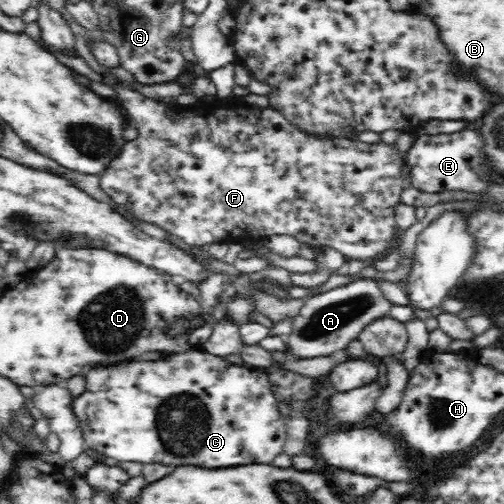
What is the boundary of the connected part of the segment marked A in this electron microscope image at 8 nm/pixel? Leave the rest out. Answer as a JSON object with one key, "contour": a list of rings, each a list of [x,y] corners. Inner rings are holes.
{"contour":[[[370,277],[312,295],[305,299],[304,306],[293,320],[293,332],[286,337],[289,346],[286,350],[300,358],[328,357],[335,351],[343,351],[351,341],[359,339],[364,325],[388,316],[392,306],[392,302],[384,298],[380,282]]]}

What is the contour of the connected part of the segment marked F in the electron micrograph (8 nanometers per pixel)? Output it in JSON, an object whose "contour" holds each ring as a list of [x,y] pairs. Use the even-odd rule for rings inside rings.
{"contour":[[[104,74],[104,75],[102,75],[102,76],[103,76],[103,77],[104,77],[104,80],[106,80],[106,84],[108,84],[108,86],[110,86],[110,88],[112,88],[112,90],[114,90],[114,92],[116,92],[116,94],[117,94],[117,96],[118,96],[118,98],[117,98],[117,100],[118,100],[118,101],[119,101],[119,104],[120,104],[120,106],[121,106],[121,107],[122,107],[122,108],[123,108],[123,109],[124,109],[124,110],[125,110],[125,113],[126,113],[126,116],[128,116],[128,118],[130,118],[130,120],[132,120],[132,121],[133,121],[133,122],[134,122],[134,124],[135,124],[135,125],[136,125],[136,128],[137,128],[137,131],[138,131],[138,137],[137,137],[137,138],[136,138],[136,139],[135,139],[135,140],[132,140],[132,141],[128,141],[128,142],[127,142],[127,143],[126,143],[126,144],[125,144],[125,145],[124,145],[124,146],[123,146],[123,147],[122,147],[122,150],[121,150],[121,151],[120,151],[120,154],[119,154],[119,155],[118,155],[118,156],[117,156],[117,157],[116,157],[116,158],[114,158],[114,160],[113,160],[113,162],[112,162],[112,163],[110,163],[110,166],[109,166],[109,167],[108,167],[108,168],[107,168],[107,169],[106,169],[106,170],[105,170],[105,171],[104,171],[104,172],[103,172],[103,173],[102,173],[102,174],[100,174],[100,176],[99,176],[99,185],[100,185],[100,186],[101,186],[101,189],[102,189],[102,190],[103,190],[103,191],[104,191],[104,192],[105,192],[105,193],[106,193],[106,194],[108,194],[108,196],[109,196],[109,197],[110,197],[110,198],[111,198],[111,199],[112,199],[112,200],[113,200],[113,201],[114,201],[114,202],[117,202],[117,203],[118,203],[118,204],[124,204],[124,206],[128,206],[128,207],[129,207],[129,210],[130,210],[130,211],[131,211],[131,212],[135,212],[135,216],[137,216],[137,218],[141,218],[141,220],[145,220],[145,221],[146,221],[146,222],[150,222],[150,223],[152,223],[152,224],[156,224],[156,225],[158,225],[158,226],[160,226],[160,227],[162,227],[162,228],[164,228],[164,230],[167,230],[167,232],[171,232],[171,233],[172,233],[172,234],[176,234],[176,235],[178,235],[178,236],[179,236],[179,237],[180,237],[180,238],[181,238],[181,239],[182,239],[182,240],[184,240],[184,242],[185,242],[185,243],[186,243],[186,244],[189,244],[189,245],[190,245],[190,246],[204,246],[204,245],[207,245],[207,244],[214,244],[214,243],[227,243],[227,244],[228,244],[228,243],[230,243],[230,242],[243,242],[243,243],[245,243],[245,246],[247,246],[247,244],[250,244],[250,242],[252,242],[252,241],[256,241],[256,240],[260,240],[260,241],[263,241],[263,240],[264,240],[264,239],[266,239],[266,238],[268,238],[268,236],[270,236],[270,235],[275,235],[275,234],[280,234],[280,235],[290,235],[290,236],[292,236],[292,237],[294,237],[294,239],[296,239],[296,240],[298,240],[298,242],[300,242],[300,244],[302,244],[302,243],[306,243],[306,244],[309,244],[309,245],[310,245],[310,246],[311,246],[311,247],[315,247],[315,248],[317,248],[317,250],[320,250],[320,251],[322,251],[322,250],[324,250],[324,248],[326,248],[326,246],[330,246],[330,248],[334,248],[334,250],[338,250],[338,252],[340,252],[340,253],[342,253],[342,254],[343,254],[343,256],[344,256],[344,257],[348,257],[348,258],[352,258],[352,259],[354,259],[354,260],[361,260],[361,261],[363,261],[363,260],[368,260],[368,258],[376,258],[376,256],[380,256],[380,254],[384,254],[384,252],[386,252],[386,250],[390,250],[390,246],[396,246],[396,244],[394,244],[394,238],[396,238],[396,227],[397,227],[397,224],[396,224],[396,207],[397,207],[397,206],[398,206],[398,205],[399,205],[399,204],[400,204],[400,203],[401,203],[401,201],[400,201],[400,194],[402,194],[402,190],[404,190],[404,188],[407,188],[407,187],[410,187],[410,186],[411,186],[411,184],[410,184],[410,182],[409,182],[409,181],[408,181],[408,179],[406,179],[406,178],[404,178],[404,176],[402,176],[402,170],[404,170],[404,158],[402,158],[402,154],[400,154],[400,152],[399,152],[399,151],[398,151],[398,150],[397,150],[397,149],[396,149],[396,146],[392,146],[392,144],[386,144],[386,142],[384,142],[384,141],[382,141],[382,142],[380,142],[380,143],[379,143],[379,144],[370,144],[370,143],[368,143],[368,142],[362,142],[362,141],[360,141],[360,140],[358,140],[358,139],[354,139],[354,138],[346,138],[346,137],[342,137],[342,136],[332,136],[332,135],[331,135],[331,134],[329,134],[329,133],[327,133],[327,134],[321,134],[321,133],[315,133],[315,134],[310,134],[310,133],[309,133],[309,132],[308,132],[308,131],[307,131],[307,130],[302,130],[302,129],[301,129],[301,128],[298,128],[298,127],[297,127],[297,126],[294,126],[294,125],[293,125],[293,124],[292,124],[292,123],[291,123],[291,122],[290,122],[290,121],[289,121],[289,120],[288,120],[288,119],[287,119],[287,118],[286,118],[286,117],[285,117],[285,116],[284,116],[284,115],[283,115],[283,114],[282,114],[282,113],[281,113],[281,112],[280,112],[280,111],[279,111],[279,110],[276,110],[276,109],[272,109],[272,108],[271,108],[271,107],[268,107],[268,108],[253,108],[253,107],[251,107],[251,106],[250,106],[250,104],[246,104],[246,100],[244,100],[244,99],[235,99],[235,98],[232,98],[232,100],[230,100],[230,104],[227,104],[227,103],[225,103],[225,102],[224,102],[224,101],[220,101],[220,100],[218,100],[218,99],[217,99],[217,100],[214,100],[214,101],[213,101],[213,102],[210,102],[210,103],[208,103],[208,104],[203,104],[203,103],[198,103],[198,102],[197,102],[197,103],[195,103],[195,104],[190,104],[190,108],[186,108],[186,106],[182,106],[182,108],[181,108],[181,107],[179,107],[179,105],[178,105],[178,104],[177,104],[177,103],[174,103],[174,104],[172,104],[172,106],[171,106],[171,105],[169,105],[169,104],[164,104],[164,103],[158,103],[158,102],[154,102],[154,100],[152,100],[152,99],[150,99],[150,98],[147,98],[147,97],[146,97],[146,96],[144,96],[144,94],[140,94],[140,92],[137,92],[137,91],[136,91],[136,90],[132,90],[132,88],[128,88],[128,86],[126,86],[126,84],[122,84],[122,81],[118,81],[118,78],[116,78],[116,76],[112,76],[112,74]],[[282,158],[292,158],[292,160],[294,160],[294,162],[298,162],[298,166],[296,166],[296,168],[288,168],[288,166],[286,166],[286,162],[282,162]]]}

